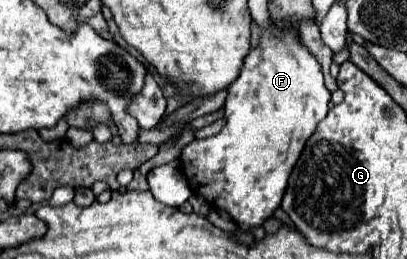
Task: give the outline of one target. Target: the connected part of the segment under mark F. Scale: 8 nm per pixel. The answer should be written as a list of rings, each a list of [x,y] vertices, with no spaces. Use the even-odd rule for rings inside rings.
[[[274,24],[272,30],[264,32],[262,28],[262,40],[258,48],[246,56],[238,80],[228,88],[228,98],[224,104],[226,124],[218,134],[206,140],[194,140],[182,150],[180,162],[192,192],[206,198],[214,208],[228,212],[240,230],[262,226],[264,220],[272,218],[280,206],[290,172],[306,146],[306,140],[314,134],[318,122],[326,116],[328,102],[330,92],[324,86],[322,68],[316,58],[300,44],[298,30],[280,30]]]

